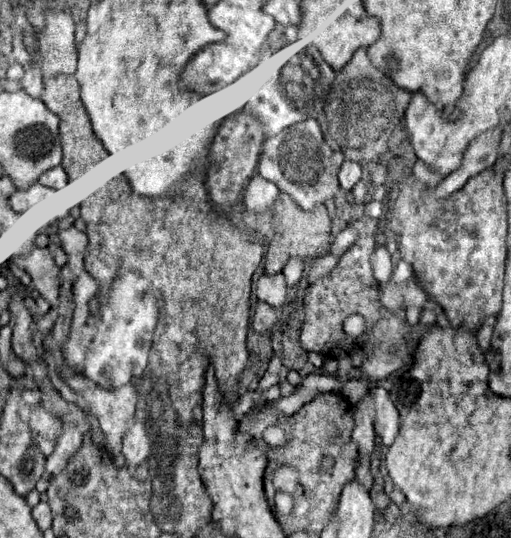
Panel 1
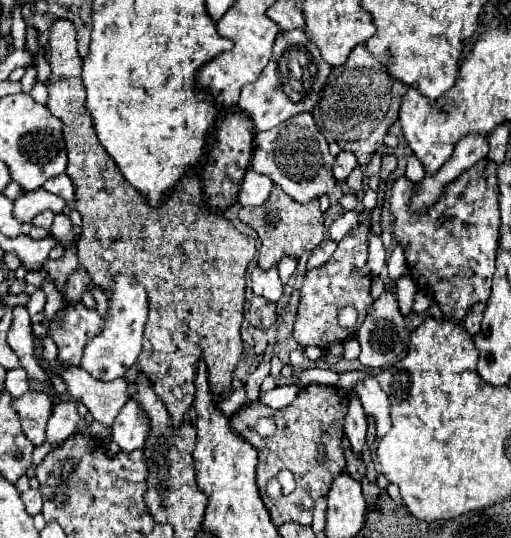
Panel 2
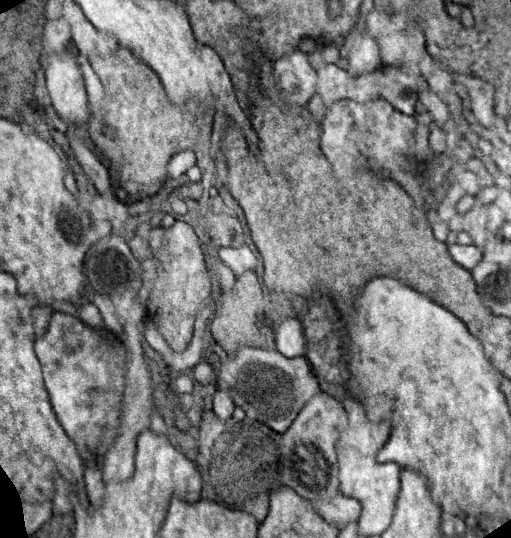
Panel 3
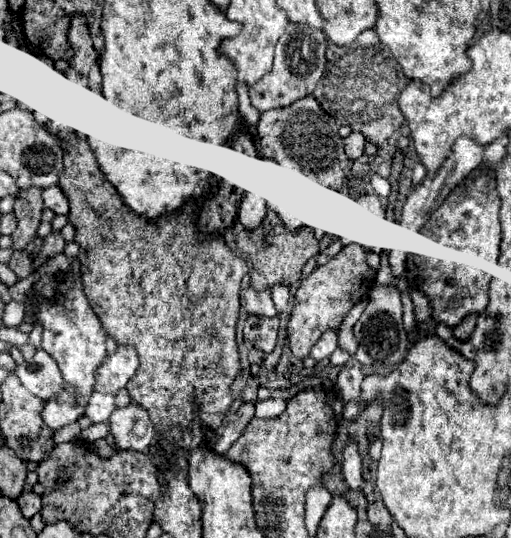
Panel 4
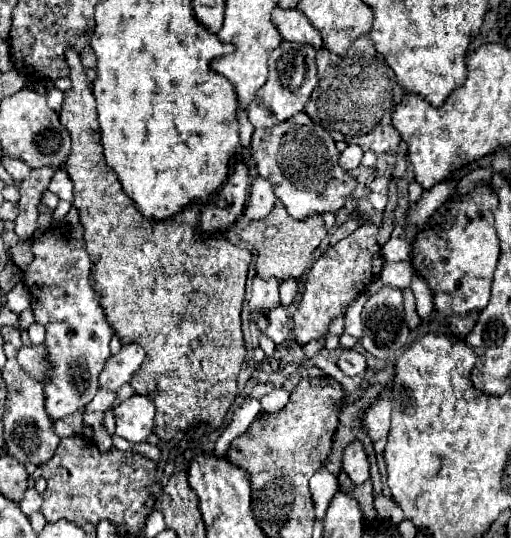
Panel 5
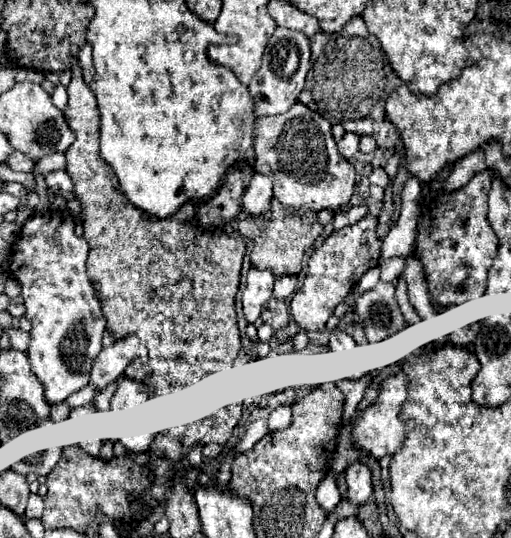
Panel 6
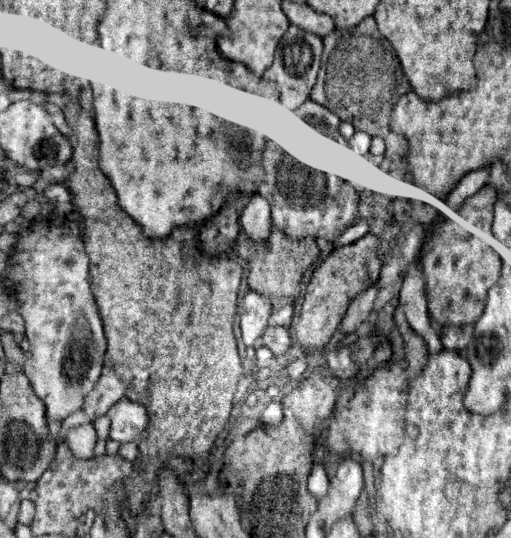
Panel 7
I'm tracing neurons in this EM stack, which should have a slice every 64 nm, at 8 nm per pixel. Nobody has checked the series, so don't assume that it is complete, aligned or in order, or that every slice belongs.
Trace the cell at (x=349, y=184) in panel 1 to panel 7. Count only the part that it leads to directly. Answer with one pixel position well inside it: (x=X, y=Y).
(x=360, y=145)

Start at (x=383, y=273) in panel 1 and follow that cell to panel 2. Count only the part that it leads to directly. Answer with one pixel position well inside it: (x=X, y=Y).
(x=378, y=255)

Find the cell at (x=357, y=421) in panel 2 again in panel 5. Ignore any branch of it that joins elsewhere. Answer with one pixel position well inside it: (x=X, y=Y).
(x=355, y=463)

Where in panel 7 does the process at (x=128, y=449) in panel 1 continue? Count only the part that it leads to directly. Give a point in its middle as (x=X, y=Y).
(x=128, y=419)

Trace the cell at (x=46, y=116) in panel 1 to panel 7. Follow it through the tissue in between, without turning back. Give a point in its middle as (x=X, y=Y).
(x=27, y=132)

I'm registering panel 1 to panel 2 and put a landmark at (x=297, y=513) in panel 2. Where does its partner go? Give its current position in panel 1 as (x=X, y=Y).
(x=306, y=525)

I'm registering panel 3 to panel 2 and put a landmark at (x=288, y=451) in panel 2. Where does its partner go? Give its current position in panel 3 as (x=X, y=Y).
(x=145, y=121)

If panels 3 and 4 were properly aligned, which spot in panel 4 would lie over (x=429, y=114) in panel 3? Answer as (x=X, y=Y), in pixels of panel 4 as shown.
(x=26, y=340)

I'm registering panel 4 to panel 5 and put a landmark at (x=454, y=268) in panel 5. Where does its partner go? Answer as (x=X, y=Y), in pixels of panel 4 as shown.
(x=452, y=273)

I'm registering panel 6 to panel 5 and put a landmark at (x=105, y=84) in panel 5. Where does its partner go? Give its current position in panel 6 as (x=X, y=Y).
(x=102, y=76)

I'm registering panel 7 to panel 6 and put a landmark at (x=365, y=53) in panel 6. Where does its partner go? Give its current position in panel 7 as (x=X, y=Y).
(x=377, y=55)

